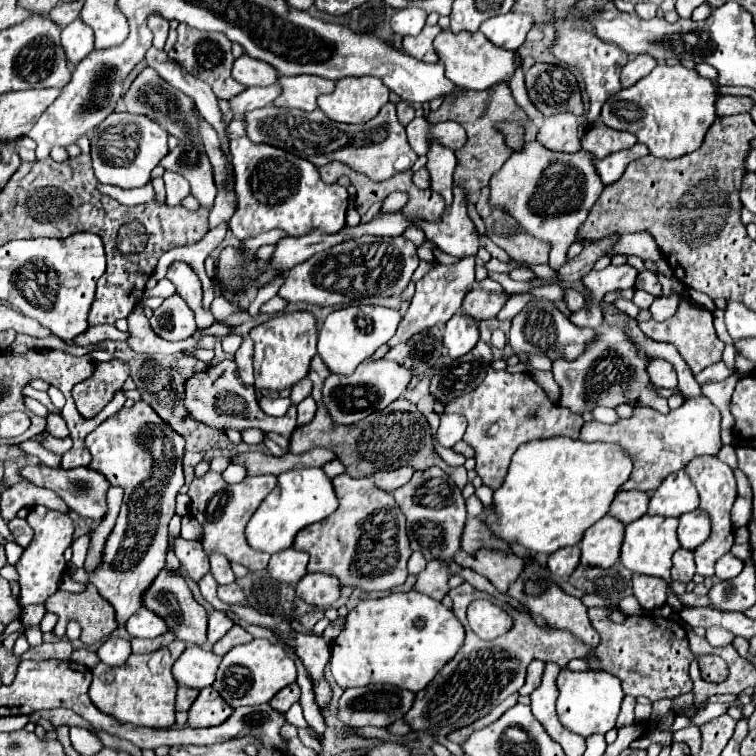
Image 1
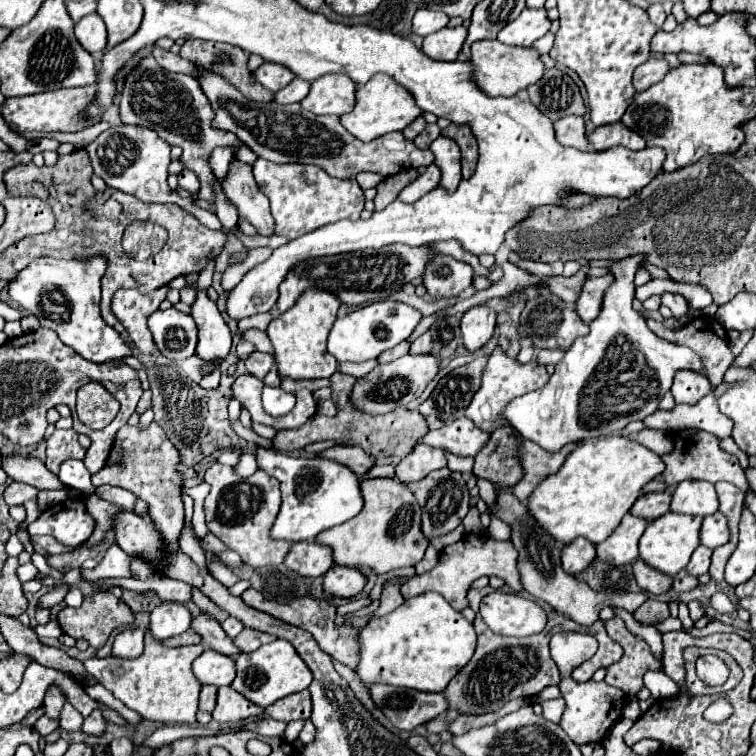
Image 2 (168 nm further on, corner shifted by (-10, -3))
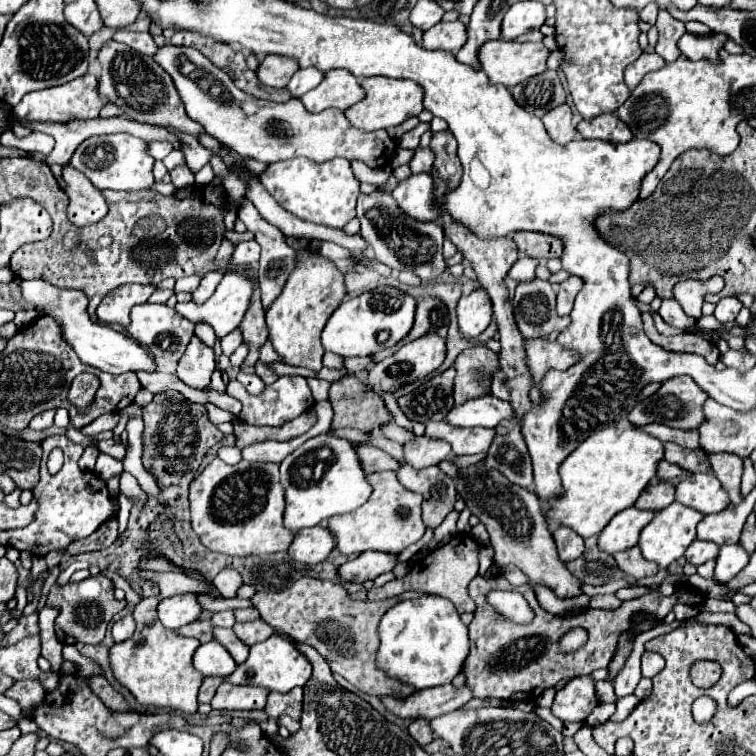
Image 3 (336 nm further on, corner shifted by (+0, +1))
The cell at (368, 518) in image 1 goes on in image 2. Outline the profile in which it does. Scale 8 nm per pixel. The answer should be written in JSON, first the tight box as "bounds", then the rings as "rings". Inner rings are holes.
{"bounds":[316,479,428,575],"rings":[[[364,479],[360,483],[364,507],[360,515],[348,523],[330,527],[316,537],[316,543],[328,545],[334,555],[334,565],[340,567],[370,567],[376,575],[386,575],[394,569],[414,567],[428,547],[428,539],[420,531],[420,507],[408,487],[396,479]]]}

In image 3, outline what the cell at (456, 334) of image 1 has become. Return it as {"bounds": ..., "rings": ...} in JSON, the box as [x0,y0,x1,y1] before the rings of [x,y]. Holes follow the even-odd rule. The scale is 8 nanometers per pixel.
{"bounds":[458,289,492,337],"rings":[[[484,289],[462,295],[458,303],[458,327],[464,337],[478,337],[492,323],[492,303]]]}

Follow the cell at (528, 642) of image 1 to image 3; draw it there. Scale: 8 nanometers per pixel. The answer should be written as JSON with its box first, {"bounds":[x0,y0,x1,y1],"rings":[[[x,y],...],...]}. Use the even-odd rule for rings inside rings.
{"bounds":[464,575,704,703],"rings":[[[480,575],[474,577],[470,583],[470,597],[476,601],[478,609],[474,613],[474,621],[468,627],[470,629],[470,655],[464,663],[466,683],[474,689],[476,699],[496,697],[502,701],[514,699],[514,701],[530,701],[530,703],[534,703],[542,695],[542,691],[546,691],[548,687],[554,687],[562,679],[590,675],[594,669],[608,667],[608,663],[614,657],[616,645],[618,645],[618,631],[632,629],[632,621],[636,615],[652,615],[654,619],[662,621],[678,603],[684,603],[684,605],[702,605],[704,603],[704,595],[696,587],[692,587],[688,583],[680,583],[676,587],[674,595],[670,595],[670,597],[664,597],[660,591],[654,589],[638,599],[624,601],[618,609],[588,607],[588,611],[582,611],[578,615],[556,617],[538,605],[536,595],[530,585],[512,587],[502,575],[496,575],[490,579],[480,577]],[[496,589],[500,589],[500,591],[514,589],[520,595],[524,595],[524,599],[530,603],[530,607],[534,611],[532,623],[528,623],[528,625],[510,623],[509,620],[496,613],[486,603],[486,595]],[[574,627],[584,627],[588,631],[588,643],[584,647],[576,649],[576,653],[574,651],[564,653],[558,649],[558,639]]]}

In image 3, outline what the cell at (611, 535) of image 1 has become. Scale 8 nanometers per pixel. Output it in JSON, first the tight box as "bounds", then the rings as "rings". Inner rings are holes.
{"bounds":[598,507,654,553],"rings":[[[636,507],[620,511],[610,519],[610,523],[600,533],[598,547],[606,553],[618,553],[634,547],[638,543],[642,527],[646,527],[646,523],[650,523],[652,517],[654,517],[652,511],[644,511]]]}

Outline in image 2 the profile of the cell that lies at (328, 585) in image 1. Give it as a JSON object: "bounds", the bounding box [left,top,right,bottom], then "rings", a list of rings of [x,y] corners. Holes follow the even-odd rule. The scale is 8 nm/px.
{"bounds":[324,567,366,599],"rings":[[[330,567],[330,571],[324,575],[324,593],[328,599],[340,597],[340,599],[352,599],[362,591],[366,583],[366,577],[358,569],[350,567]]]}

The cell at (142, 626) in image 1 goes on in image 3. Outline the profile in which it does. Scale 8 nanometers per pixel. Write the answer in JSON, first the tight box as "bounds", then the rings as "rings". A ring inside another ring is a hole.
{"bounds":[158,593,204,629],"rings":[[[194,593],[174,595],[158,605],[158,619],[168,629],[180,629],[182,625],[196,621],[202,611],[204,607],[198,603]]]}

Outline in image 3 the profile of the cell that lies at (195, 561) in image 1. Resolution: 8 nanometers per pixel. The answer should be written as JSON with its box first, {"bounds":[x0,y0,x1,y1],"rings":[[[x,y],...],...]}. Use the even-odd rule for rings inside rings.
{"bounds":[212,569,242,599],"rings":[[[224,569],[224,571],[220,571],[216,575],[216,579],[212,583],[214,583],[214,587],[218,589],[218,593],[222,597],[232,599],[232,597],[236,597],[238,589],[242,587],[242,577],[240,577],[240,573],[236,569]]]}

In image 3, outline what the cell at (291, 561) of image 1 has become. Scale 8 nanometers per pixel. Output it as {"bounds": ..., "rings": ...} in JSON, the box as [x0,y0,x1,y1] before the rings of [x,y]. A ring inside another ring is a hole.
{"bounds":[288,525,334,565],"rings":[[[318,525],[298,531],[294,543],[288,549],[288,555],[294,561],[316,565],[322,563],[332,549],[334,549],[334,535],[330,535],[330,529],[326,525]]]}

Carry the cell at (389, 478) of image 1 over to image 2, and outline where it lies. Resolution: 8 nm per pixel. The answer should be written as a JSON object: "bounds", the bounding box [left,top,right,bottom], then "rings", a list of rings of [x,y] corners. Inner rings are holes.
{"bounds":[396,443,446,485],"rings":[[[420,443],[408,457],[404,457],[396,465],[396,479],[404,485],[410,485],[414,481],[424,479],[430,471],[442,469],[444,465],[446,465],[446,457],[442,449]]]}

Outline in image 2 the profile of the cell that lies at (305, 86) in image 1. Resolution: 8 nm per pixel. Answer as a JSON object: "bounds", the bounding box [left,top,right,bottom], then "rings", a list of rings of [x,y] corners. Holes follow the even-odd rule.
{"bounds":[300,75,356,115],"rings":[[[324,75],[310,83],[310,93],[300,101],[316,115],[344,115],[354,107],[356,85],[346,75]]]}

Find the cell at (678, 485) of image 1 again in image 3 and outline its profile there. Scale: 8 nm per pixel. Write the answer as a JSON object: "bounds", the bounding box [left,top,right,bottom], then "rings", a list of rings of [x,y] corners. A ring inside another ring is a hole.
{"bounds":[676,473,730,515],"rings":[[[706,473],[690,475],[682,483],[678,483],[676,501],[700,511],[702,515],[724,511],[730,505],[730,497],[718,477]]]}

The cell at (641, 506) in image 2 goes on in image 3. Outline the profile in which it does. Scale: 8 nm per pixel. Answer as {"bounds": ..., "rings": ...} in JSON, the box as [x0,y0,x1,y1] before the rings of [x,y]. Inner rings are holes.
{"bounds":[636,481,676,511],"rings":[[[656,481],[650,483],[640,499],[636,501],[638,509],[650,509],[650,511],[660,511],[662,507],[668,507],[670,503],[676,501],[676,487],[668,481]]]}

